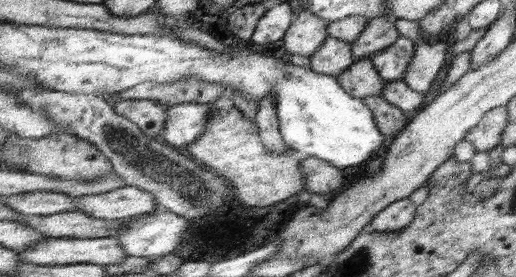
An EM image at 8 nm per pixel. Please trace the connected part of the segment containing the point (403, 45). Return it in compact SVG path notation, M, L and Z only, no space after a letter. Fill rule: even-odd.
M400 36L391 43L391 46L377 52L369 60L372 61L381 78L389 83L398 82L404 78L413 56L413 40Z

